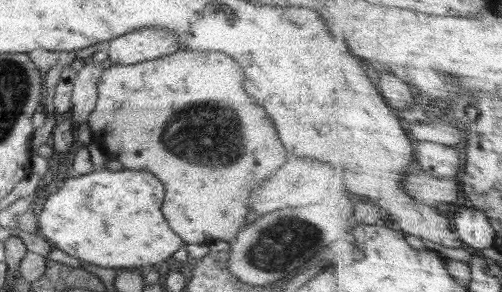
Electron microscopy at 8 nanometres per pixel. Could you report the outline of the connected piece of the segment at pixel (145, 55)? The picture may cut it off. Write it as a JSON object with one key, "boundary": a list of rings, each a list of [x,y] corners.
{"boundary":[[[161,29],[128,32],[106,42],[112,65],[130,65],[161,58],[180,50],[178,38]]]}

